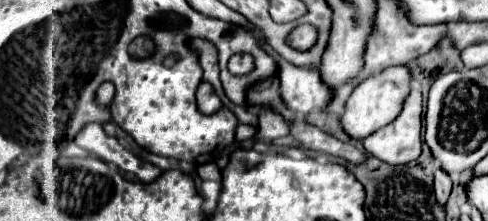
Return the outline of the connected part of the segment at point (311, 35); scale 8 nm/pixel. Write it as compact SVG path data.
M298 25L298 27L294 27L290 33L288 33L288 45L290 47L294 47L294 49L298 49L298 51L308 51L314 43L316 43L316 37L318 37L318 31L316 31L316 27L312 27L312 25Z

